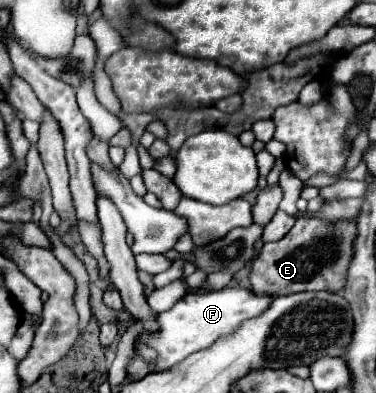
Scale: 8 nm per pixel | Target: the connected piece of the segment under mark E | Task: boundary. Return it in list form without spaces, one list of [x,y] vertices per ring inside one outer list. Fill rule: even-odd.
[[[297,218],[285,238],[267,242],[259,256],[251,262],[251,292],[269,294],[273,298],[303,290],[341,292],[345,288],[347,268],[353,258],[355,238],[357,226],[351,220],[331,222],[323,218]]]

